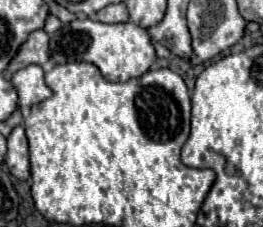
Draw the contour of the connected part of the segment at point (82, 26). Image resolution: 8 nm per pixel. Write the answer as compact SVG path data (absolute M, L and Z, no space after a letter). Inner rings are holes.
M89 18L73 20L71 24L65 24L59 32L51 36L49 50L51 50L53 64L75 62L75 60L91 62L111 82L125 82L129 78L139 78L141 74L149 72L157 60L155 46L149 38L149 32L145 28L135 26L133 22L103 24Z

